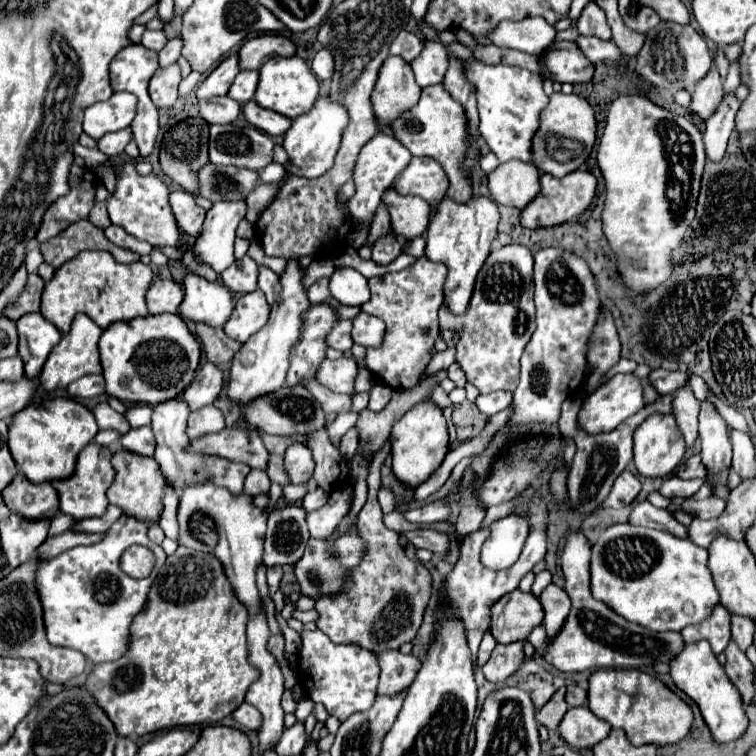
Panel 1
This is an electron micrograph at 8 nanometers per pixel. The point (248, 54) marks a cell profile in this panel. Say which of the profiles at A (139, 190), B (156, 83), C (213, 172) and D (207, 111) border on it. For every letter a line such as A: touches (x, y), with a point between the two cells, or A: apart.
A: apart
B: apart
C: apart
D: apart

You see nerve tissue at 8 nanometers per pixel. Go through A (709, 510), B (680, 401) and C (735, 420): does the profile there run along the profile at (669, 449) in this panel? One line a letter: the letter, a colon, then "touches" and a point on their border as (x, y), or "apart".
A: apart
B: touches (680, 430)
C: apart

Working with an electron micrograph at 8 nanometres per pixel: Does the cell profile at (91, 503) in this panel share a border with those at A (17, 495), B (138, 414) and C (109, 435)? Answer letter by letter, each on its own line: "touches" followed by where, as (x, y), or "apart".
A: touches (57, 495)
B: apart
C: touches (102, 444)

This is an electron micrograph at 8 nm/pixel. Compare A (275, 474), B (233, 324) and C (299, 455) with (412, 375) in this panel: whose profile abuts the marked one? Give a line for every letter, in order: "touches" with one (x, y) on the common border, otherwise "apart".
A: apart
B: apart
C: apart

